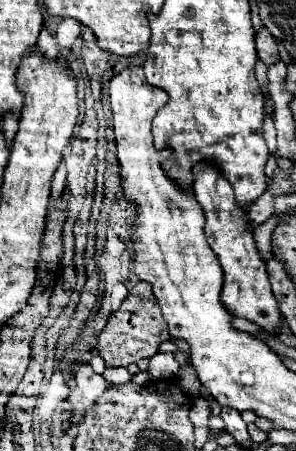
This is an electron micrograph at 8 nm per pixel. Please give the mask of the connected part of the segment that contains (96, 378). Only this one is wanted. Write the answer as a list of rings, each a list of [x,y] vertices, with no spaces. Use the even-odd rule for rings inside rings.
[[[83,363],[75,369],[75,385],[71,387],[71,405],[73,405],[73,417],[71,423],[79,423],[83,419],[85,409],[95,405],[95,397],[103,395],[103,391],[109,389],[109,383],[103,379],[103,375],[97,375],[91,365]]]

